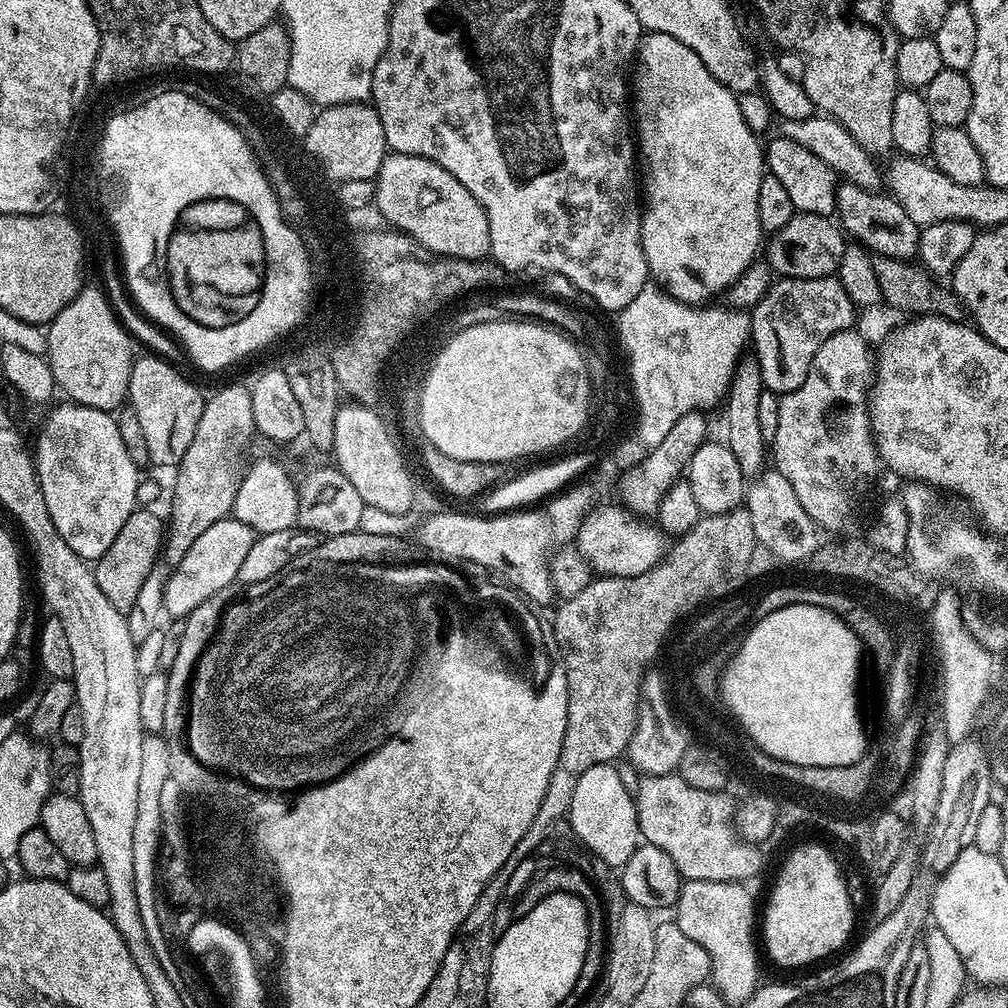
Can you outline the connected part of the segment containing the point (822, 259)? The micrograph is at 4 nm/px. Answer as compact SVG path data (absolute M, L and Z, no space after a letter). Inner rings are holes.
M797 212L790 218L790 222L786 222L786 226L782 226L782 230L771 233L769 242L766 244L766 252L768 248L768 257L766 263L773 273L780 278L822 278L823 276L831 276L839 269L842 262L842 254L846 247L846 236L843 231L833 221L826 216L818 214L810 214L809 212Z

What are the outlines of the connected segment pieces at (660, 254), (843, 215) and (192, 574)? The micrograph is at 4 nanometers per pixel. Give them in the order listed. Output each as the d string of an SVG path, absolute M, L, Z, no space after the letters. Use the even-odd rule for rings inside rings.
M648 32L641 39L638 49L638 64L640 60L640 73L634 76L634 128L638 133L638 152L642 157L642 246L646 254L648 271L653 277L661 280L663 291L676 300L693 306L707 305L711 296L716 296L731 288L732 284L757 259L756 251L761 251L762 229L758 222L758 186L762 186L762 178L766 175L766 152L756 141L750 125L744 121L744 112L740 109L737 93L728 89L725 84L718 82L710 70L690 50L690 46L682 46L678 38L670 38L668 34Z
M849 182L837 183L835 215L840 216L839 223L843 231L853 241L879 256L896 256L900 260L915 257L920 251L921 225L916 224L914 218L906 214L906 210L902 210L895 196L883 196L882 193L883 191L863 188Z
M235 518L219 520L214 522L214 526L202 530L202 534L194 538L190 550L186 550L181 560L175 561L168 573L163 611L177 618L189 616L202 602L206 602L206 598L218 594L218 590L233 587L242 570L242 562L246 554L250 554L250 546L254 546L257 535L254 529L246 526L246 522Z

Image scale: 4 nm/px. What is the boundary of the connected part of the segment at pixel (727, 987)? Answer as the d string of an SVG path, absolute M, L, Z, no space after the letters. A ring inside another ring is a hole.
M690 880L681 887L674 905L675 924L686 938L694 938L710 954L711 983L729 1006L743 1006L761 983L756 944L752 941L752 896L744 888L740 882Z

